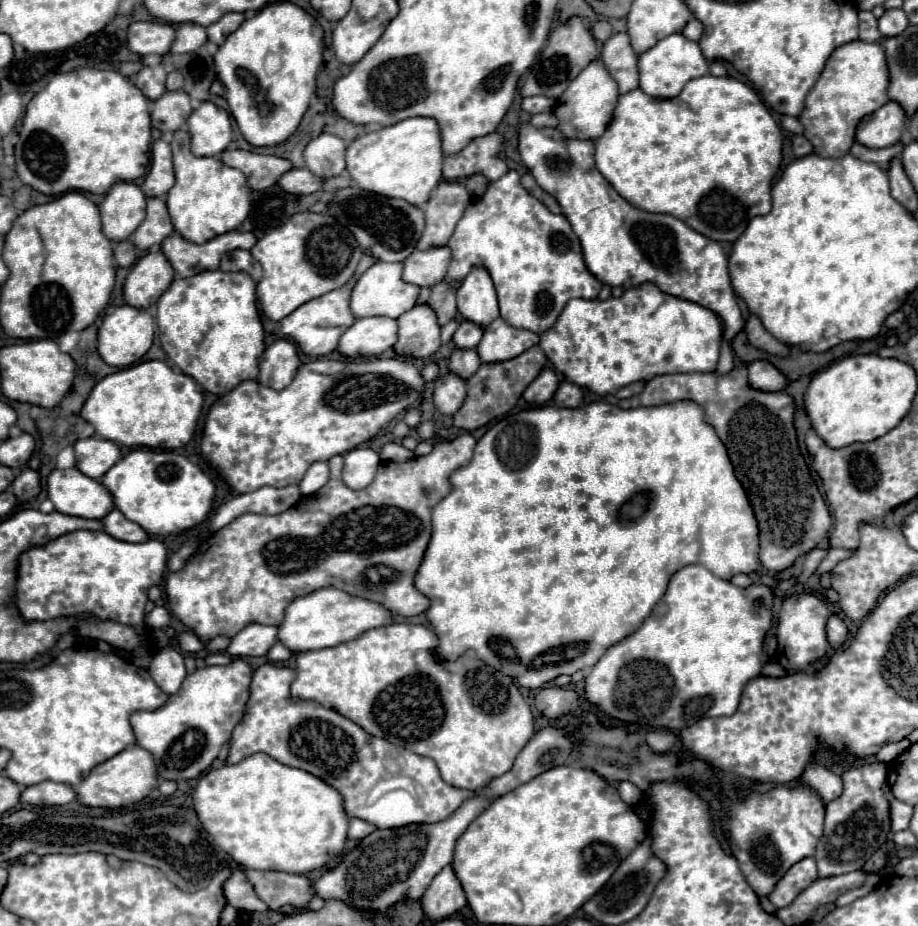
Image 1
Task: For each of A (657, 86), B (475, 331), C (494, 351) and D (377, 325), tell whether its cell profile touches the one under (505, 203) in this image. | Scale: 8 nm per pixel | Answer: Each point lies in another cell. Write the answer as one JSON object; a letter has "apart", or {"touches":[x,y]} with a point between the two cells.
{"A":"apart","B":"apart","C":{"touches":[519,327]},"D":"apart"}

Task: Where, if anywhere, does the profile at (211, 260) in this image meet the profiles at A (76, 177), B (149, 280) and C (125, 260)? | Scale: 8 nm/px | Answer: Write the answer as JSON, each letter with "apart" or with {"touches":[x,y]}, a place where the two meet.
{"A":"apart","B":{"touches":[168,260]},"C":"apart"}

